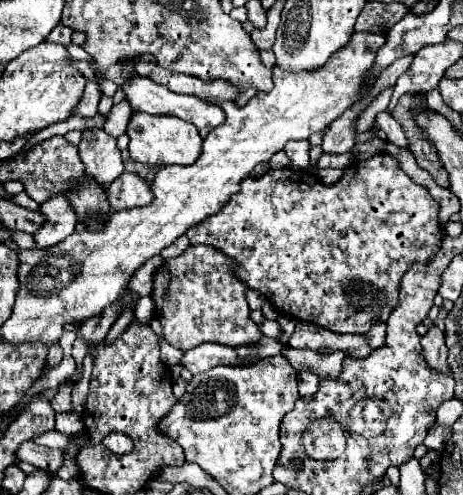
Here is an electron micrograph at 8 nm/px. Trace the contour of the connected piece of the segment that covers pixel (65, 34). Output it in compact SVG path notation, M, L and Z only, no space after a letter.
M57 24L57 28L53 28L53 38L49 38L47 42L69 46L71 44L71 34L73 34L71 28L65 28L63 24Z

